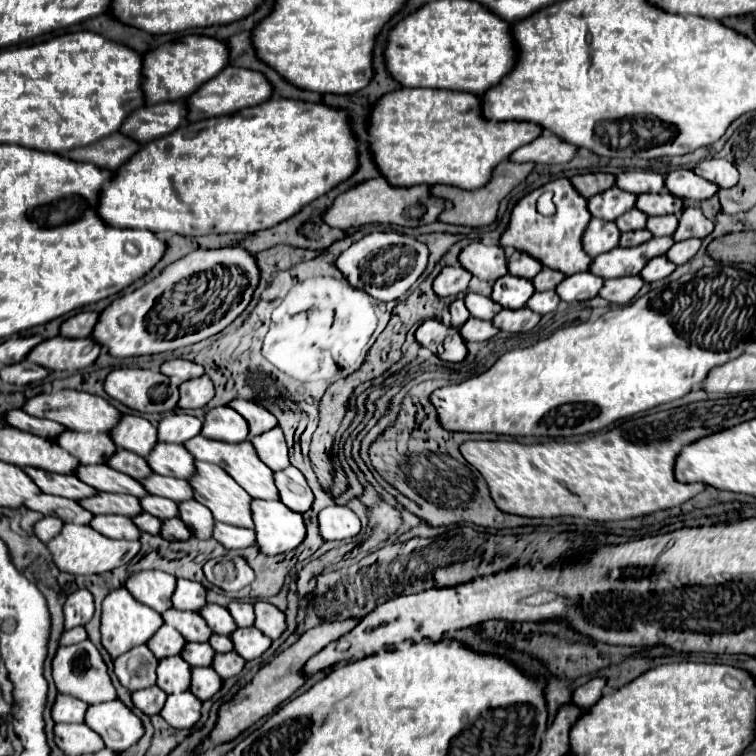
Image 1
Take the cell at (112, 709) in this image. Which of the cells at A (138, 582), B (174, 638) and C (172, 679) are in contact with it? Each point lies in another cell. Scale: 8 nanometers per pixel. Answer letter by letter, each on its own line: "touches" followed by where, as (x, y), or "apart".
A: apart
B: apart
C: apart

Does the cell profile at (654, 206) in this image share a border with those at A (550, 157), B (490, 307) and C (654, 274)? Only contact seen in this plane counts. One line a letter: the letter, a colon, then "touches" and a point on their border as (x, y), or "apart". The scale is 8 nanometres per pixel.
A: apart
B: apart
C: apart

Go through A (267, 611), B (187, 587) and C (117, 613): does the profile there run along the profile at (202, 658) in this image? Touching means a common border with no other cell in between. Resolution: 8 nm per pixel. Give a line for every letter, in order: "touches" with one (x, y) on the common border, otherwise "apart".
A: apart
B: apart
C: apart

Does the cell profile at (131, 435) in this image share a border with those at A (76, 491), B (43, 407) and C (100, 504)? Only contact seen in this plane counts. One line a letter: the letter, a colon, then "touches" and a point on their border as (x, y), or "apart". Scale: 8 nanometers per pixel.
A: apart
B: touches (116, 424)
C: apart

